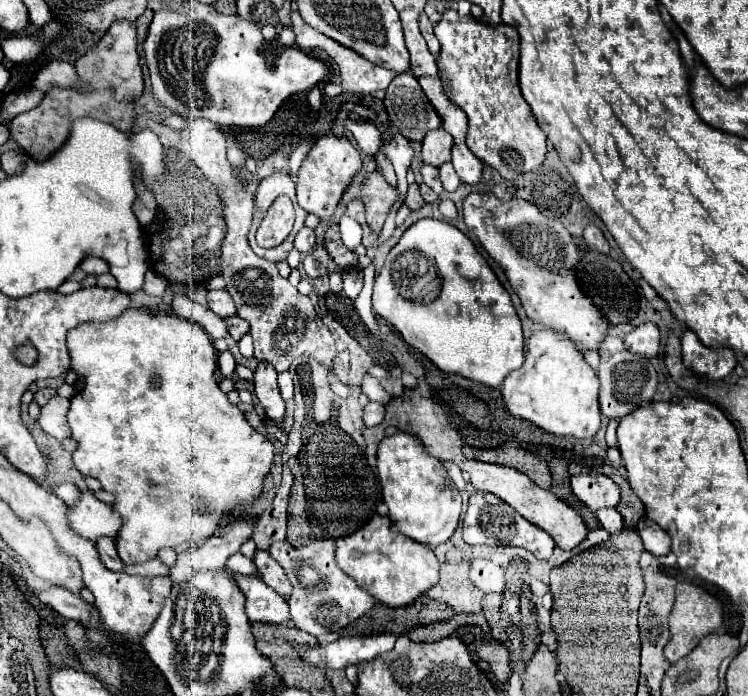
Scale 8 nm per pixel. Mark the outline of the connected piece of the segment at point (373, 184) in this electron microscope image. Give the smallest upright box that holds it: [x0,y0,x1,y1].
[362,171,398,233]

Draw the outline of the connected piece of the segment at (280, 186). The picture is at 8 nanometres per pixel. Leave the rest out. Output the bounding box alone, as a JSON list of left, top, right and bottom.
[250,171,296,235]

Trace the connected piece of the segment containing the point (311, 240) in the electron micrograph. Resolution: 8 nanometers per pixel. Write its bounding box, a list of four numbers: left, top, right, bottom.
[294,227,316,255]

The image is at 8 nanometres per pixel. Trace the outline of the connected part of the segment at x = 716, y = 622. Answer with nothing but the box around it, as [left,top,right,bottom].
[664,581,722,663]

